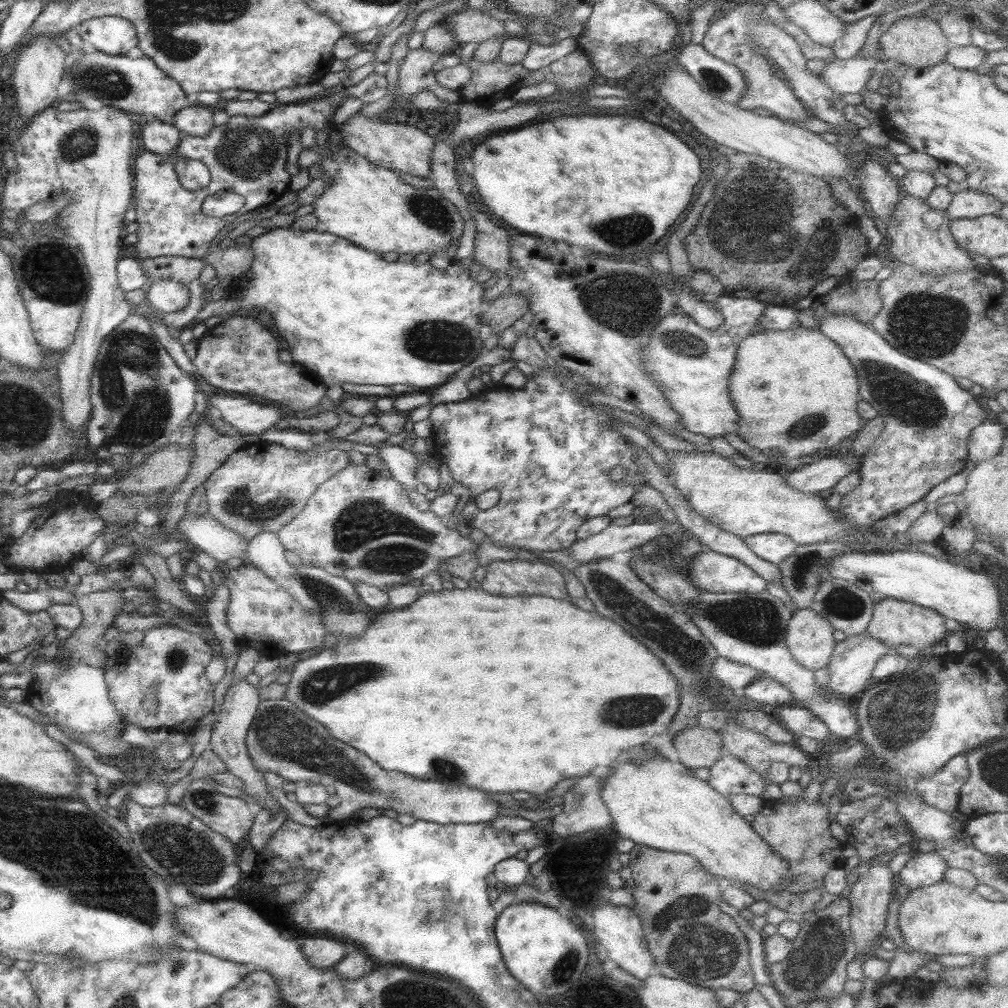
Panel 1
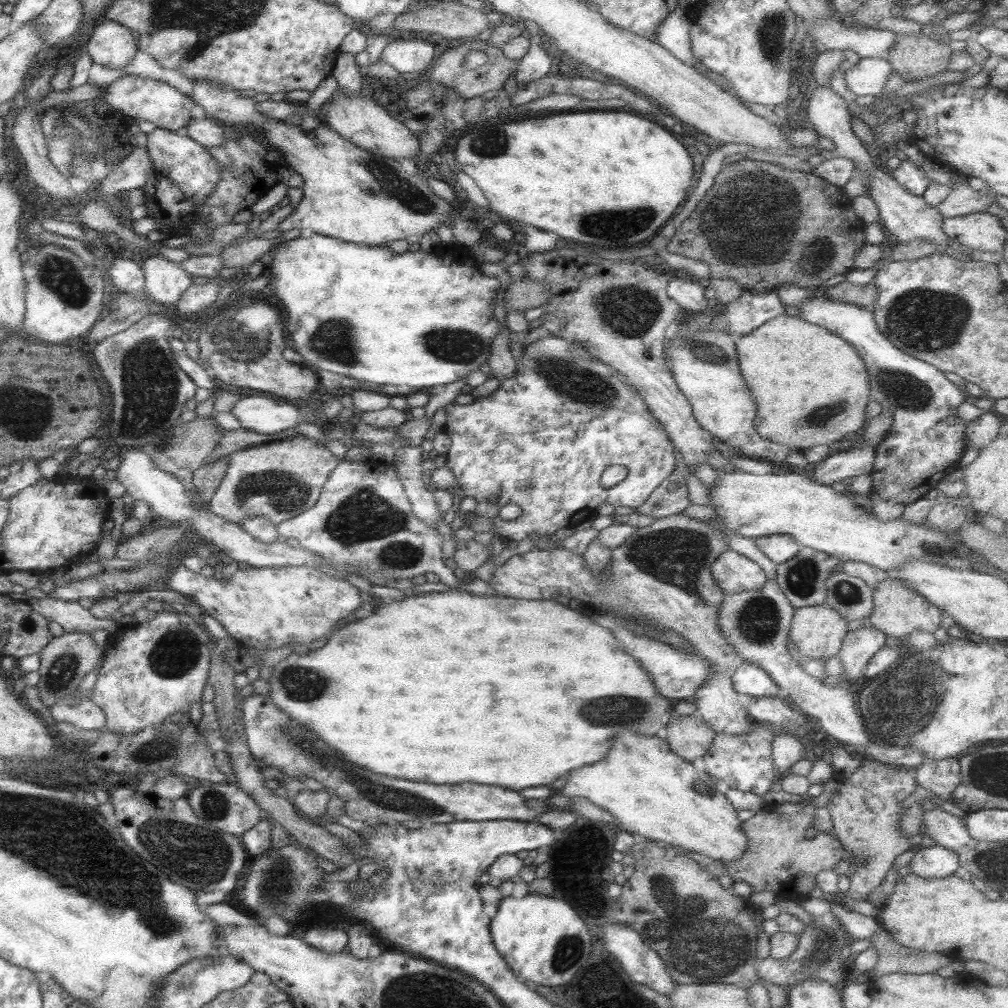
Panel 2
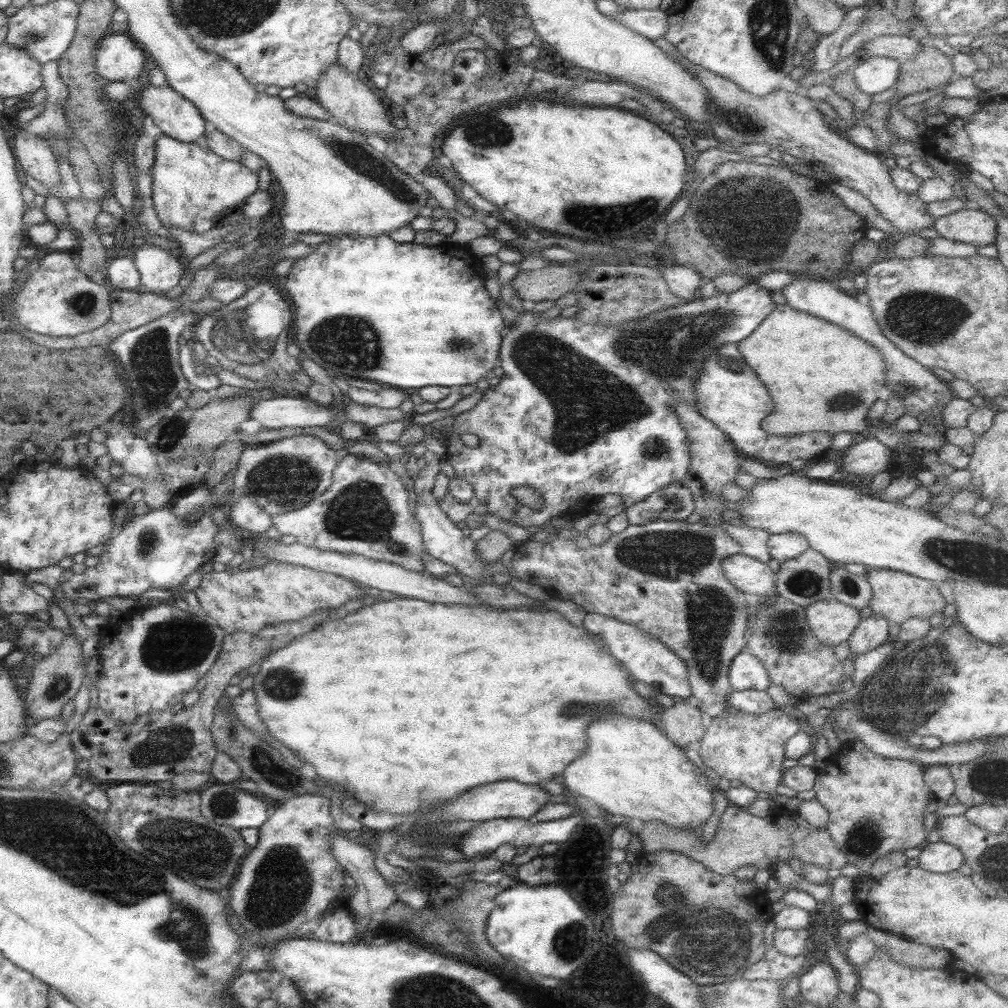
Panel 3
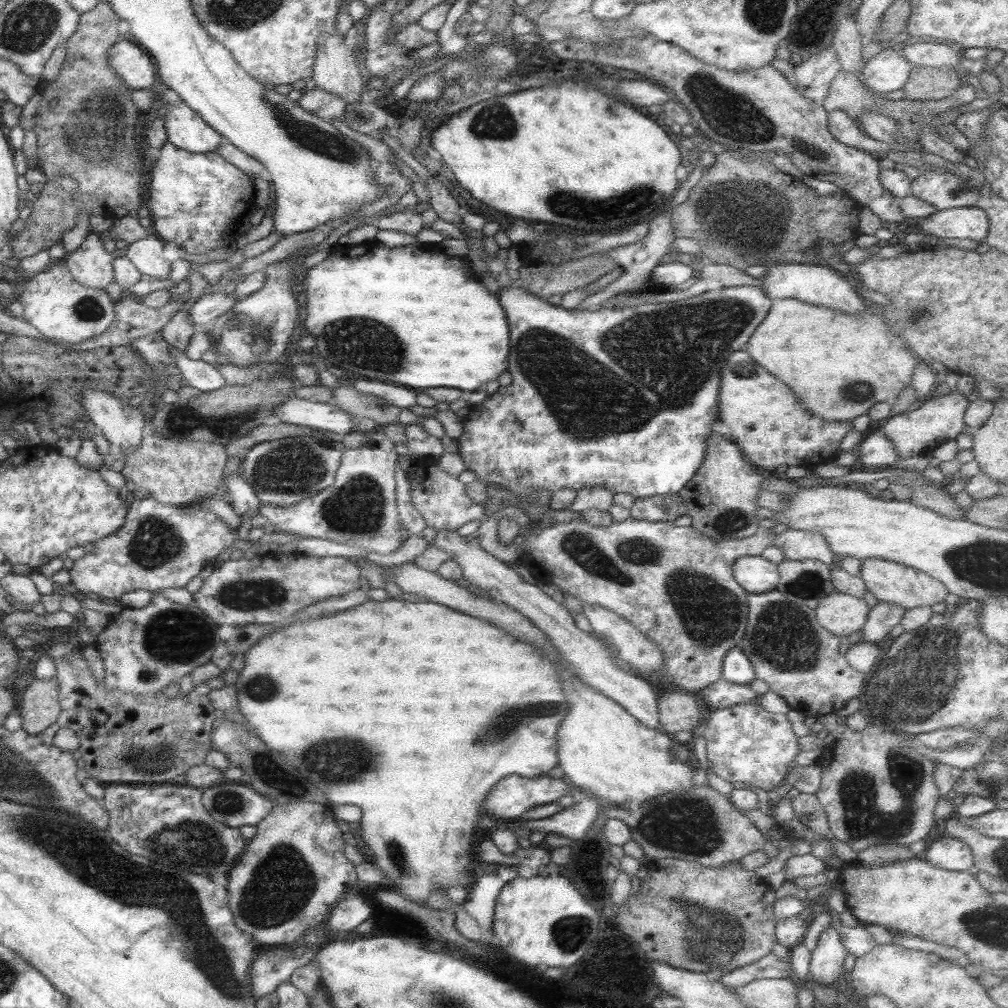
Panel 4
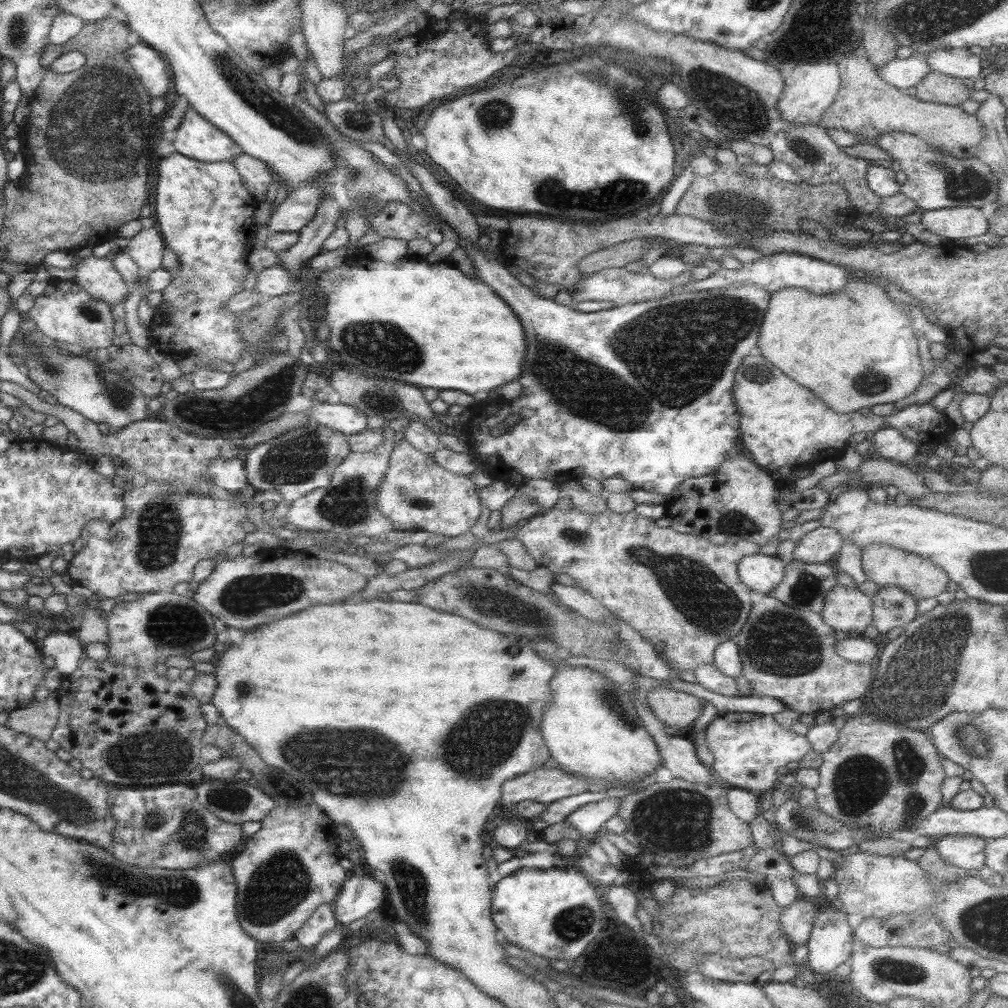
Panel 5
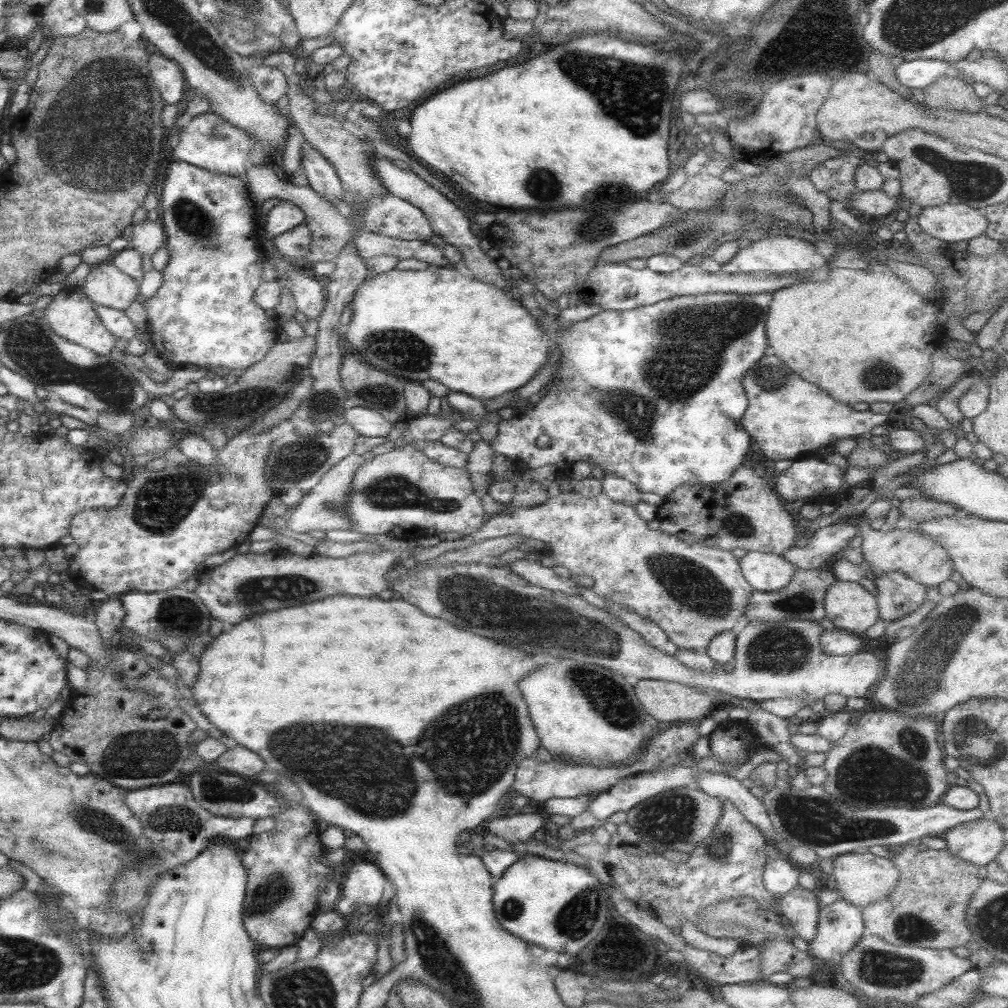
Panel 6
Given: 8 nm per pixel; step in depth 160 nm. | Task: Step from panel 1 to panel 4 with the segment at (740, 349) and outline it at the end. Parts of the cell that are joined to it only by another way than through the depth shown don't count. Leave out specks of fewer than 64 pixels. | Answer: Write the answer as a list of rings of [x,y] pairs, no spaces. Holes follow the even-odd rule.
[[[795,298],[770,299],[767,314],[751,333],[744,351],[757,366],[765,368],[787,386],[809,414],[825,422],[851,421],[855,416],[866,414],[876,402],[891,402],[903,387],[910,386],[913,369],[919,363],[885,326],[878,306],[866,304],[866,312],[845,314],[805,304]]]

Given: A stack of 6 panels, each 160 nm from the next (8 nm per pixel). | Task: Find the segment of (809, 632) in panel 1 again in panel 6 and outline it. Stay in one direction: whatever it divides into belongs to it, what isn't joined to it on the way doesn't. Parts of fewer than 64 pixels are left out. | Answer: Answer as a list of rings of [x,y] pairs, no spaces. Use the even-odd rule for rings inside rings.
[[[855,582],[831,584],[822,603],[824,617],[839,631],[863,633],[878,620],[876,599]]]

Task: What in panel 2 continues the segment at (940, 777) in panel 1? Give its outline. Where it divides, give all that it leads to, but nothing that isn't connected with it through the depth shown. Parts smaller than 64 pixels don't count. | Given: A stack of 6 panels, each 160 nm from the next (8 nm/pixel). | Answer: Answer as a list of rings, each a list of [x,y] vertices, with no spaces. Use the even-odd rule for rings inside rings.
[[[957,758],[923,759],[912,770],[916,786],[930,790],[942,801],[950,798],[960,783],[960,764]]]

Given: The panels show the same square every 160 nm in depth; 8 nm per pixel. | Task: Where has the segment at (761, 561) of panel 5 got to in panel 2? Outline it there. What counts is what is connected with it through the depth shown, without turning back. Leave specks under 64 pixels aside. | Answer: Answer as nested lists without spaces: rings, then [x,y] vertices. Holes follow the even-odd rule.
[[[729,549],[711,564],[711,577],[723,595],[757,590],[766,582],[765,573],[757,564]]]

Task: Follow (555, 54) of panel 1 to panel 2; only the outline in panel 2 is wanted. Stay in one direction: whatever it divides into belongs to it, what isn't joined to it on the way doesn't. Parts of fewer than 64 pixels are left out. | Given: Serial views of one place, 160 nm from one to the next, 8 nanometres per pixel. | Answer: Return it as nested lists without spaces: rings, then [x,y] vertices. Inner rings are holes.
[[[523,20],[523,28],[524,34],[528,39],[529,48],[518,60],[517,69],[515,70],[515,81],[517,81],[517,85],[534,82],[549,74],[553,69],[551,58],[547,56],[545,49],[540,45],[544,38],[537,24],[531,22],[531,20]]]

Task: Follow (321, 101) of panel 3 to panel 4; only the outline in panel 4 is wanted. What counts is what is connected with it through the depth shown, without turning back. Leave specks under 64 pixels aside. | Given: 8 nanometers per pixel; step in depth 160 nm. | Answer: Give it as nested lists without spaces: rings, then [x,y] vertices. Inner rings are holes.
[[[322,32],[322,36],[317,43],[314,63],[311,72],[311,79],[315,83],[315,89],[327,92],[341,100],[345,105],[355,105],[364,101],[366,95],[361,93],[365,84],[361,80],[361,72],[357,66],[355,58],[356,47],[352,43],[348,43],[343,36],[339,36],[336,32],[326,34]]]

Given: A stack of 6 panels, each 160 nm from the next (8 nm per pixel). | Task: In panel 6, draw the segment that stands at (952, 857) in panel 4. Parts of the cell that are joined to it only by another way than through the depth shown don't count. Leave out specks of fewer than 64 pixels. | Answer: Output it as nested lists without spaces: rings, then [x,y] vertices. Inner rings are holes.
[[[986,815],[979,820],[954,826],[941,835],[947,853],[976,867],[986,866],[1003,850],[1003,830]]]

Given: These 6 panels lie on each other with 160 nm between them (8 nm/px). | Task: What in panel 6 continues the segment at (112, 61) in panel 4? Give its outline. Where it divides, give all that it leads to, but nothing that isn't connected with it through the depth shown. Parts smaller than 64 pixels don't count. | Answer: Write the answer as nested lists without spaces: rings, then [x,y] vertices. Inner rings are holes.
[[[149,53],[147,57],[147,71],[159,97],[165,105],[176,105],[185,92],[185,79],[179,65],[173,60]]]

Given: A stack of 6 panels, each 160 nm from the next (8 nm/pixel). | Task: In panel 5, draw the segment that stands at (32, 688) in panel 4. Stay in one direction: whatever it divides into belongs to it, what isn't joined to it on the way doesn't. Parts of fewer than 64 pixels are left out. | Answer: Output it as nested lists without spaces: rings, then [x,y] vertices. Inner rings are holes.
[[[51,691],[43,702],[31,700],[22,707],[9,711],[3,726],[49,745],[50,734],[58,719],[58,703]]]

